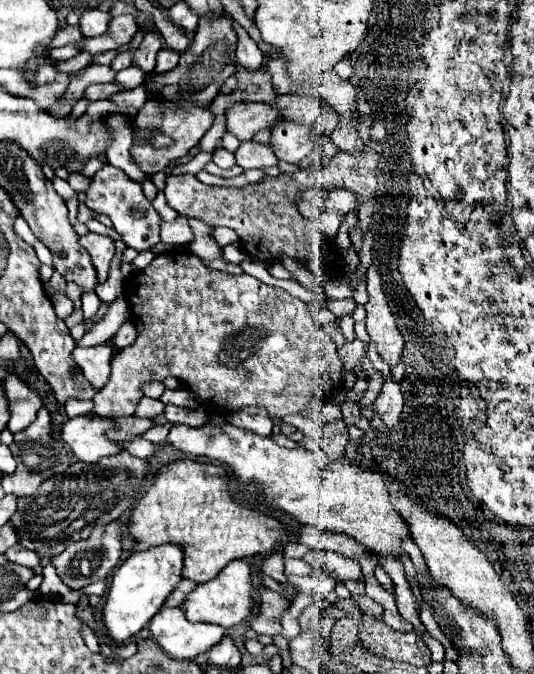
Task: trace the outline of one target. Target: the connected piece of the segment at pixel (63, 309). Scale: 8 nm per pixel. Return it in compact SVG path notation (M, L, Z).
M48 290L48 296L52 298L52 304L56 308L58 318L68 318L74 312L74 302L66 296L64 290Z

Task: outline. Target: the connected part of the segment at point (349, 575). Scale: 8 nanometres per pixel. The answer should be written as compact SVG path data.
M328 552L326 556L320 556L320 562L322 562L322 566L326 566L340 580L360 580L360 582L364 580L358 560L344 558L340 554L330 554Z

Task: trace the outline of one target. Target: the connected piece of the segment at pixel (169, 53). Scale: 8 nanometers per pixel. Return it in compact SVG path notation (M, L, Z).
M160 48L160 54L156 56L156 68L154 72L156 74L164 74L164 72L170 72L180 60L180 54L176 50L170 50L170 48Z

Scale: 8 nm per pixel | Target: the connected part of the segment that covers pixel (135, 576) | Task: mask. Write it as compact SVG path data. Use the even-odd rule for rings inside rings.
M176 544L154 546L144 552L134 552L130 558L126 558L112 574L112 584L102 608L102 622L108 638L112 638L116 644L122 644L138 634L160 610L174 586L182 580L182 564L184 554Z

